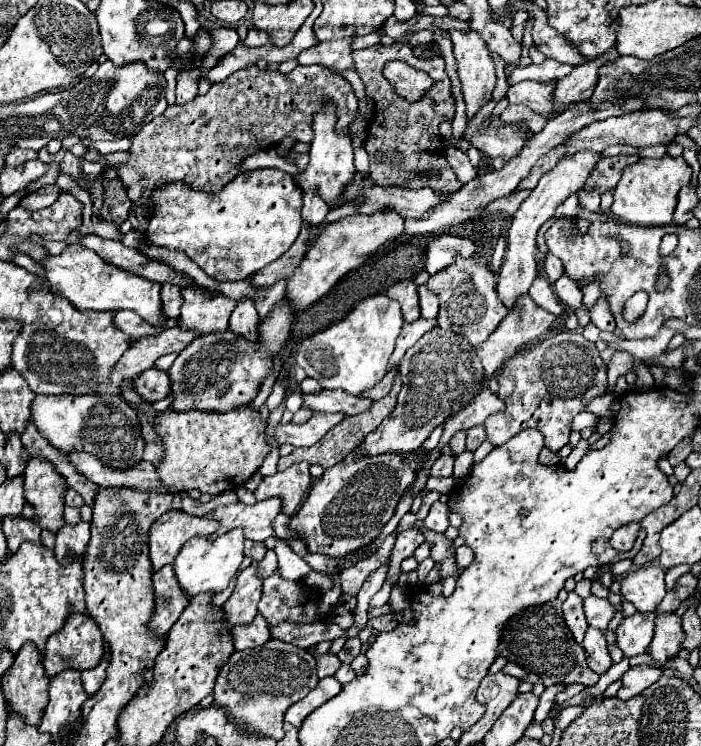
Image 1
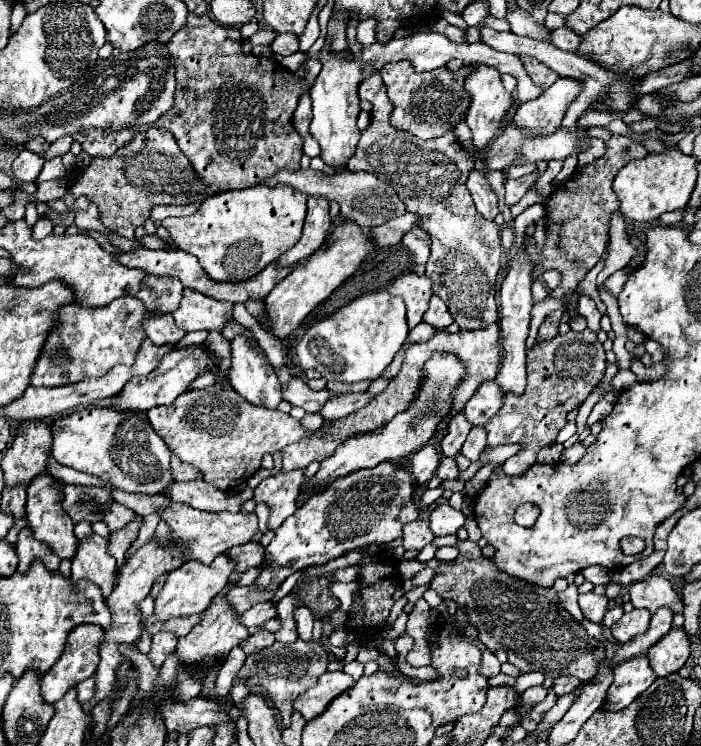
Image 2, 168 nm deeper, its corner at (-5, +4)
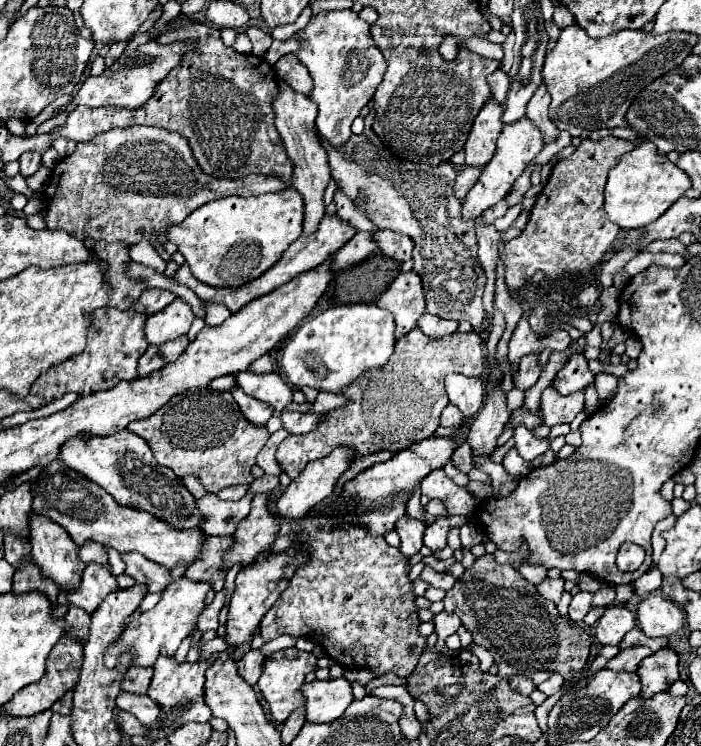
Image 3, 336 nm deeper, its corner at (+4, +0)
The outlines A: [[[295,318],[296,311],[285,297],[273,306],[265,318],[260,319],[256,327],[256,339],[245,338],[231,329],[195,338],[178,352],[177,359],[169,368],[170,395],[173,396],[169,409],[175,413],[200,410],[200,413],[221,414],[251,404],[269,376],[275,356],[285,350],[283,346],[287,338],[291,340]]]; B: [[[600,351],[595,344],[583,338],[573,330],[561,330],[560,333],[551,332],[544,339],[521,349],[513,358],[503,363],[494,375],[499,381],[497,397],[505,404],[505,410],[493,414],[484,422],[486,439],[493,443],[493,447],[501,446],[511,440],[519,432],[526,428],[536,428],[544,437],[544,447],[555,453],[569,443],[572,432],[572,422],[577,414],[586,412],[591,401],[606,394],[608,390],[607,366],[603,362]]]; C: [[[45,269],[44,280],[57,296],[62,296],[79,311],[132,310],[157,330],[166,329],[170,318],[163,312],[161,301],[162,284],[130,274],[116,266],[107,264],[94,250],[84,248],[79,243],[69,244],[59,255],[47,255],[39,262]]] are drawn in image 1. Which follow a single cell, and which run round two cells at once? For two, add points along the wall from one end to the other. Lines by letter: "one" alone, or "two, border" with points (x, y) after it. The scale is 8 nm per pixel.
A: one
B: one
C: one

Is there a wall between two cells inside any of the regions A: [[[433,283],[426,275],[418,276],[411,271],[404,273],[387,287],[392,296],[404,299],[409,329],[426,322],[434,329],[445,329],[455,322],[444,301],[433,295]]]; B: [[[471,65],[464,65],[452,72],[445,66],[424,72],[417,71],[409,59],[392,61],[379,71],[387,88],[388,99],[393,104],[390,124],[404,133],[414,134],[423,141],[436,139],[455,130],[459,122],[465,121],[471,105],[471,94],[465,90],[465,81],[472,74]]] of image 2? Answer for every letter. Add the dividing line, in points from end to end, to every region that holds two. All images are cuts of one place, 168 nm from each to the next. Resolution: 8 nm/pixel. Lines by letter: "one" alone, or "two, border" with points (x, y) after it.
A: two, border (432, 294), (428, 307), (422, 316), (423, 321)
B: one

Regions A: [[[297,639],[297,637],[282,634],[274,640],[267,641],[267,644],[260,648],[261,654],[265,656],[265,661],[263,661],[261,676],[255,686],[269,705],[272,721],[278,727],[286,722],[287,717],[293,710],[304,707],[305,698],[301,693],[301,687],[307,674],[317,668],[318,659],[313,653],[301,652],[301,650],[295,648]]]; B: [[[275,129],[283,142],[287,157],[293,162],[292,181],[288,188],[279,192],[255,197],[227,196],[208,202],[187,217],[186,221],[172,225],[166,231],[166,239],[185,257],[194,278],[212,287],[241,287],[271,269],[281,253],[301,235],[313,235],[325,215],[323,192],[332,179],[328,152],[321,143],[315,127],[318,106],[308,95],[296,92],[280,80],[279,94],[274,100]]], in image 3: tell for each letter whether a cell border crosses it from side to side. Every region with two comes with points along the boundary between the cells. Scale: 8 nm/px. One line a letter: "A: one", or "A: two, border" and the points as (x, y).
A: two, border (294, 647), (284, 647), (274, 651), (265, 658)
B: two, border (289, 186), (302, 197), (302, 234)

